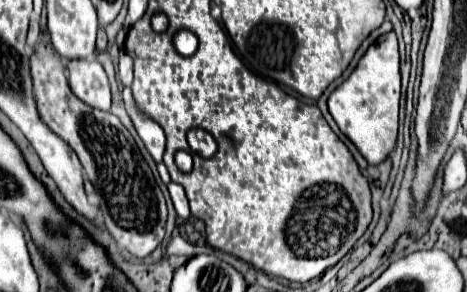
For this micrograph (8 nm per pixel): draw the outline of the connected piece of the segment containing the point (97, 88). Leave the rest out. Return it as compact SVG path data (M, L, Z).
M68 61L68 81L80 101L102 111L110 109L110 85L98 61Z

